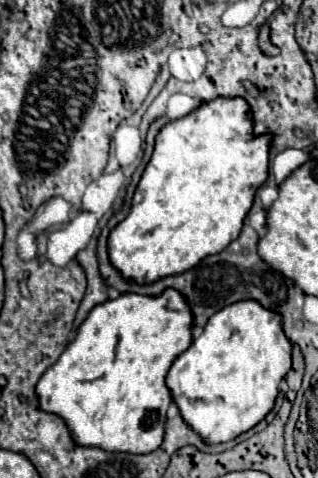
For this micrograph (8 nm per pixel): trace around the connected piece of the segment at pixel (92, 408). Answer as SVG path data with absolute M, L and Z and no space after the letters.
M173 288L157 298L121 294L115 300L95 306L79 326L77 336L63 350L61 358L49 366L37 382L39 408L63 418L77 446L129 454L149 454L157 450L165 434L165 412L171 404L165 376L173 360L189 348L191 324L193 314L189 312L189 304L185 304L185 298Z

